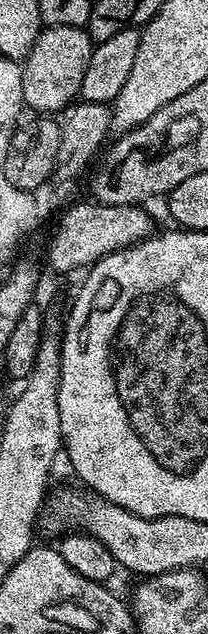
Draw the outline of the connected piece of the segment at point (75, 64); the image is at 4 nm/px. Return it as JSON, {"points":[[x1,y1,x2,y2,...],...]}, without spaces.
{"points":[[49,25,41,28,39,35,36,37,36,42,30,47,28,56,22,62,22,95,24,96,24,104,30,110,33,109,33,114,36,115,56,115,61,111,67,110,79,98,80,84,82,83,82,75,86,75,86,67,90,63,90,55,94,48,94,42,88,36,87,28,79,29,78,27,58,27,57,25]]}

